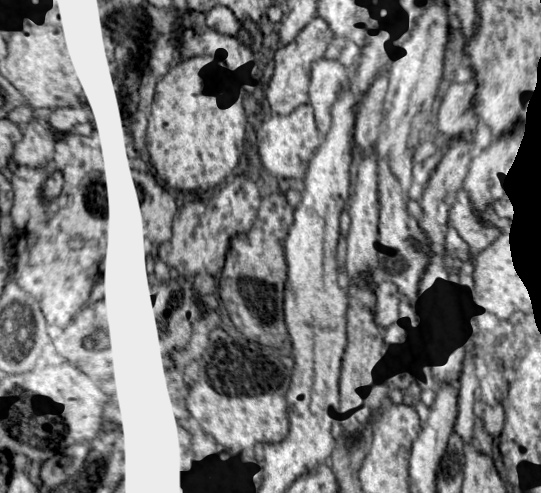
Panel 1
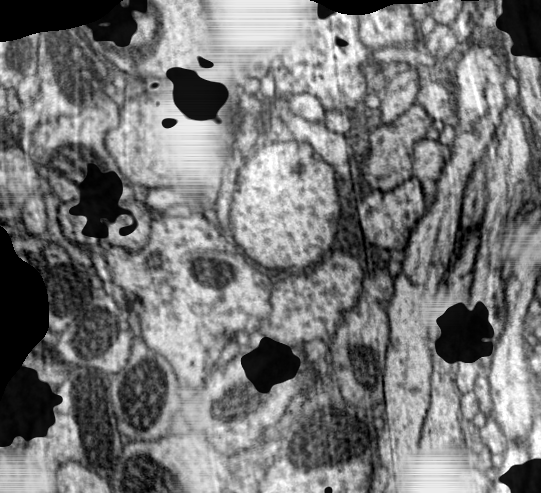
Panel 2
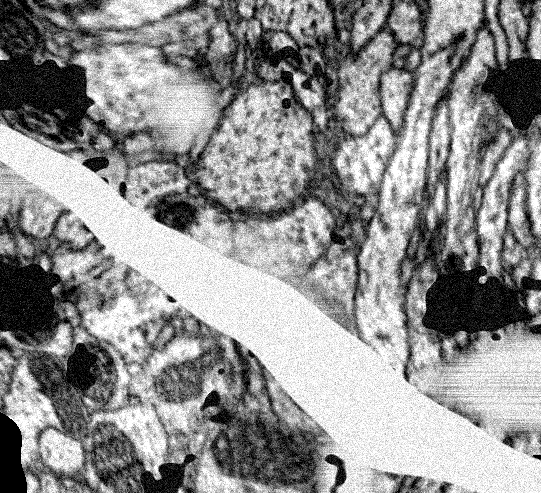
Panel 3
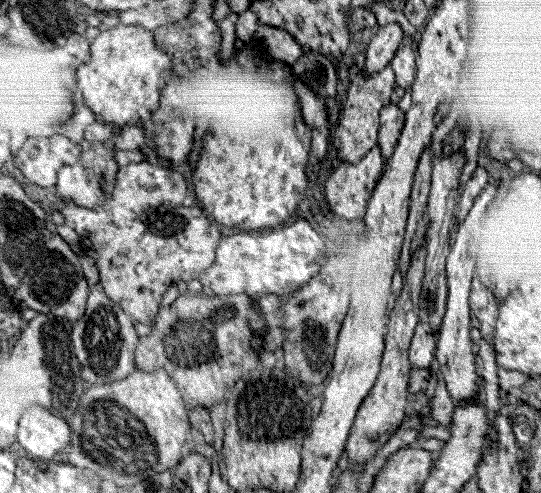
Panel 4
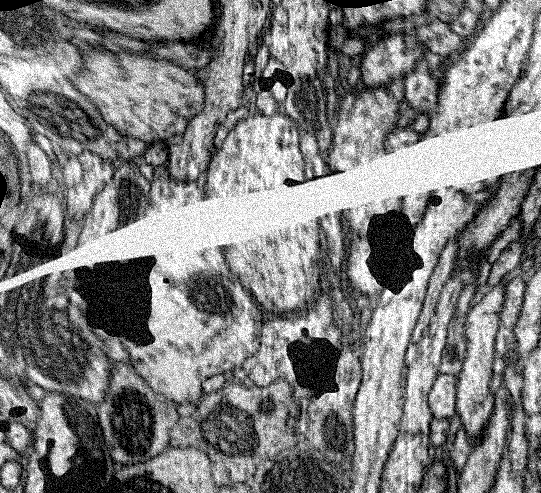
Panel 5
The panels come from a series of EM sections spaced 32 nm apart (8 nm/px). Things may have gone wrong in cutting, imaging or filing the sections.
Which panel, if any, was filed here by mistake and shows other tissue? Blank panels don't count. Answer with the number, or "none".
none

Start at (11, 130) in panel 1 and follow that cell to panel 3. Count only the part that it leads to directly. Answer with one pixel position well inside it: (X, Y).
(42, 211)

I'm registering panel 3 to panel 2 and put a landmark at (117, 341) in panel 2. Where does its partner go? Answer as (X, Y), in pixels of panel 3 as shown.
(57, 329)

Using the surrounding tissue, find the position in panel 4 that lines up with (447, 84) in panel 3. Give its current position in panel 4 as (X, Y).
(430, 129)

